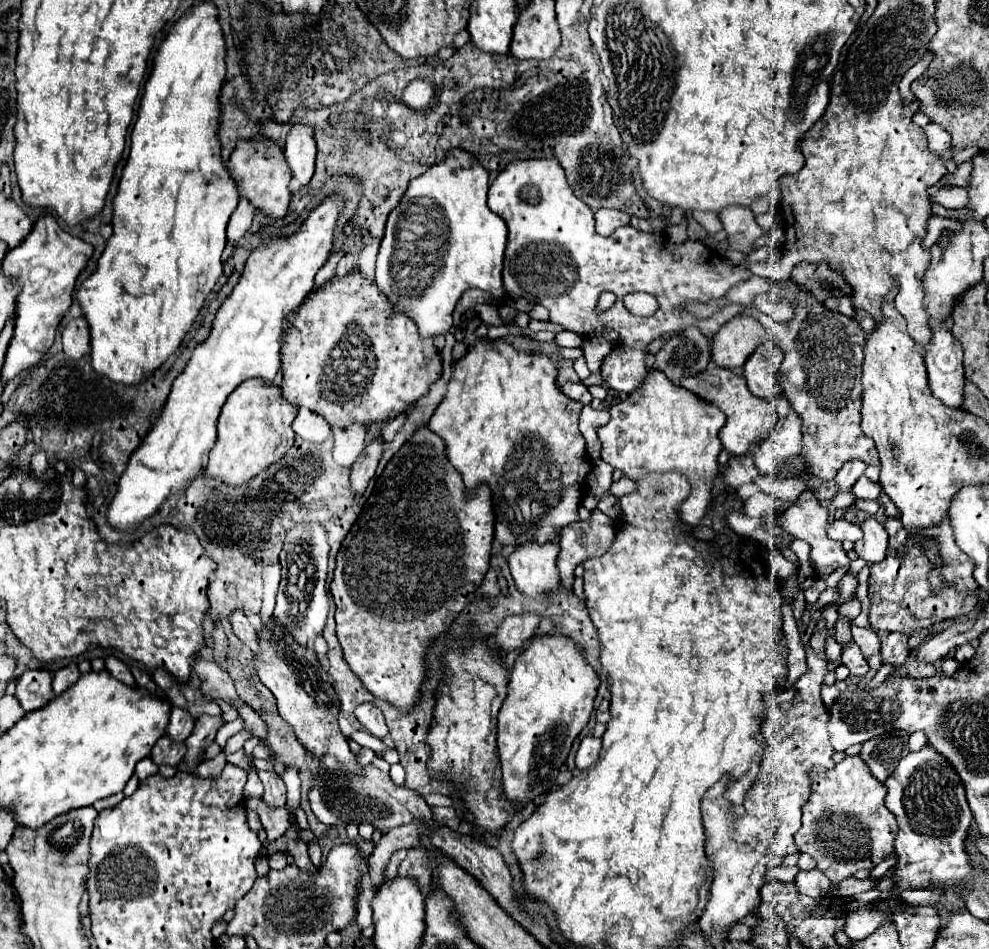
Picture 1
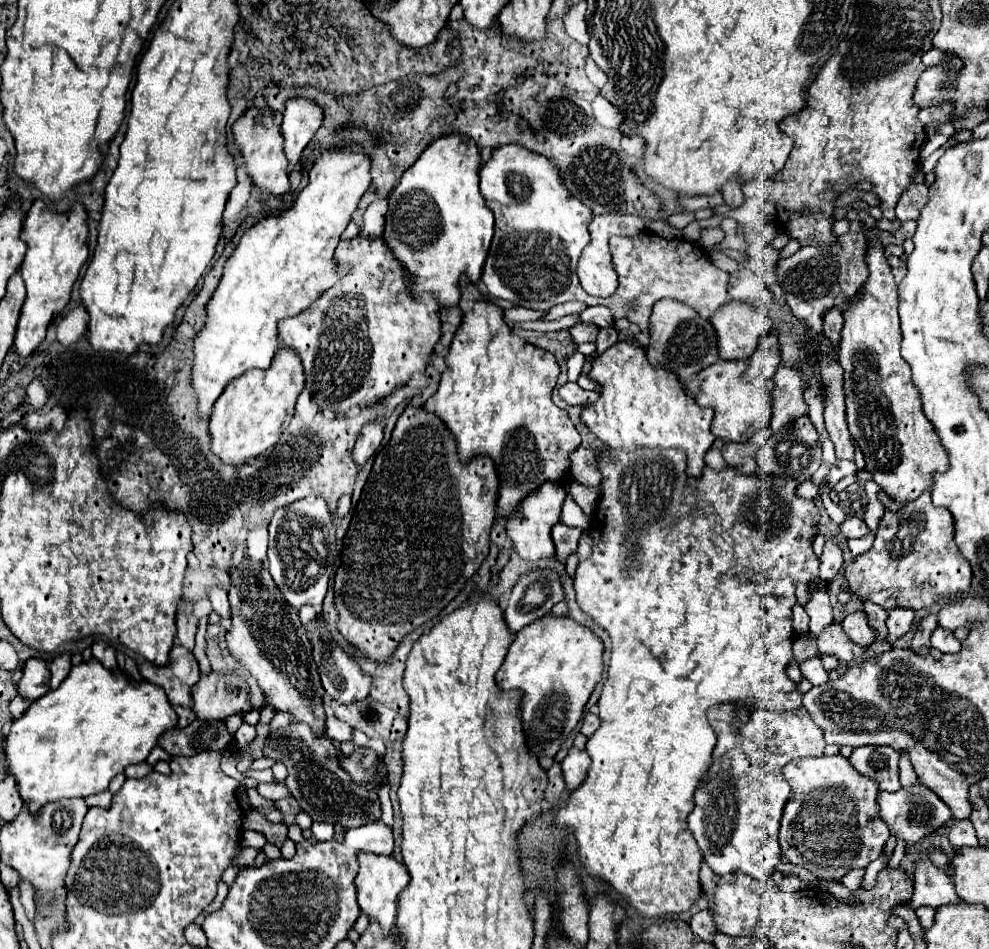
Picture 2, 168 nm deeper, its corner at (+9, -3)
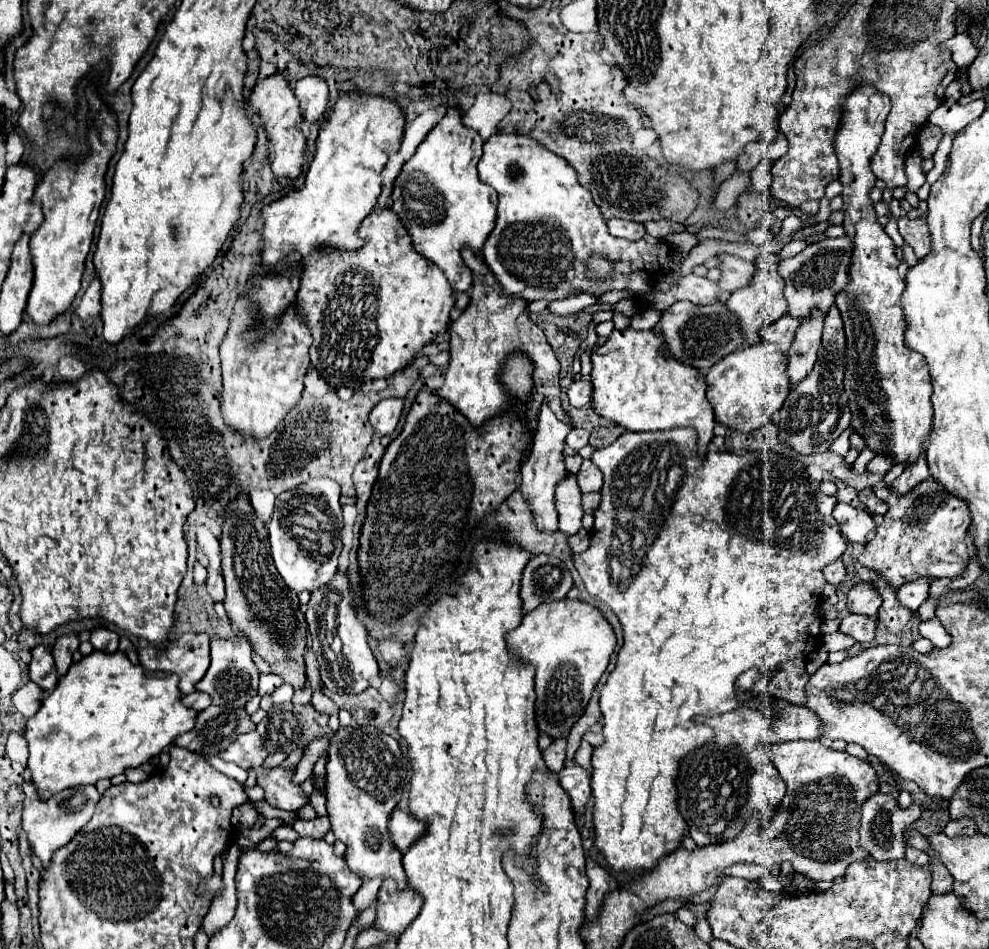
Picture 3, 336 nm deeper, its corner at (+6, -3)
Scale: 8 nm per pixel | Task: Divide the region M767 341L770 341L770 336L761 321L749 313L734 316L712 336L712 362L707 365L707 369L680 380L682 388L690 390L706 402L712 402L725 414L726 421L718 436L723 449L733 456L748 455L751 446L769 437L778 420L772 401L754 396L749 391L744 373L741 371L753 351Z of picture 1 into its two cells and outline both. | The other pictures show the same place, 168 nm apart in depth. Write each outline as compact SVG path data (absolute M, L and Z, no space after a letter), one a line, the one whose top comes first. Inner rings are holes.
M741 313L712 336L712 362L722 368L743 370L753 351L767 341L770 336L761 321L749 313Z
M711 362L704 372L682 378L680 386L690 390L702 400L712 402L725 414L726 421L718 436L722 442L723 449L730 455L748 455L750 447L768 438L770 431L773 431L773 427L777 423L778 417L772 401L754 396L749 391L744 373L741 370L722 368L722 366L717 366Z

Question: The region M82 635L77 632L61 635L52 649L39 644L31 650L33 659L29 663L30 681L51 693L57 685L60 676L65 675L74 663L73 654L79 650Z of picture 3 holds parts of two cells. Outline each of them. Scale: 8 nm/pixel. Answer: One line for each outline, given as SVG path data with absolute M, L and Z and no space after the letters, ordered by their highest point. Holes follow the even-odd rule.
M71 632L56 639L52 652L58 675L65 675L69 667L74 663L73 654L79 650L81 637L81 634Z
M39 644L31 650L31 654L33 659L31 659L28 669L30 681L44 689L46 694L51 693L60 678L52 649L47 649L45 645Z

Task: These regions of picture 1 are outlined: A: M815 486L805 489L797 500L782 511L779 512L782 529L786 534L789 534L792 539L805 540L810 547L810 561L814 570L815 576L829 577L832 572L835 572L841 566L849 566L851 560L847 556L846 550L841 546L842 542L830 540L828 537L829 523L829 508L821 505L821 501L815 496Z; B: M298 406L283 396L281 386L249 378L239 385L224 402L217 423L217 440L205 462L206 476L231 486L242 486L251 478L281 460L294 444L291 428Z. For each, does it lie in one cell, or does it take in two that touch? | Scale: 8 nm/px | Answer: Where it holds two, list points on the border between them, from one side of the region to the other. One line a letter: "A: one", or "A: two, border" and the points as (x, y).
A: one
B: one

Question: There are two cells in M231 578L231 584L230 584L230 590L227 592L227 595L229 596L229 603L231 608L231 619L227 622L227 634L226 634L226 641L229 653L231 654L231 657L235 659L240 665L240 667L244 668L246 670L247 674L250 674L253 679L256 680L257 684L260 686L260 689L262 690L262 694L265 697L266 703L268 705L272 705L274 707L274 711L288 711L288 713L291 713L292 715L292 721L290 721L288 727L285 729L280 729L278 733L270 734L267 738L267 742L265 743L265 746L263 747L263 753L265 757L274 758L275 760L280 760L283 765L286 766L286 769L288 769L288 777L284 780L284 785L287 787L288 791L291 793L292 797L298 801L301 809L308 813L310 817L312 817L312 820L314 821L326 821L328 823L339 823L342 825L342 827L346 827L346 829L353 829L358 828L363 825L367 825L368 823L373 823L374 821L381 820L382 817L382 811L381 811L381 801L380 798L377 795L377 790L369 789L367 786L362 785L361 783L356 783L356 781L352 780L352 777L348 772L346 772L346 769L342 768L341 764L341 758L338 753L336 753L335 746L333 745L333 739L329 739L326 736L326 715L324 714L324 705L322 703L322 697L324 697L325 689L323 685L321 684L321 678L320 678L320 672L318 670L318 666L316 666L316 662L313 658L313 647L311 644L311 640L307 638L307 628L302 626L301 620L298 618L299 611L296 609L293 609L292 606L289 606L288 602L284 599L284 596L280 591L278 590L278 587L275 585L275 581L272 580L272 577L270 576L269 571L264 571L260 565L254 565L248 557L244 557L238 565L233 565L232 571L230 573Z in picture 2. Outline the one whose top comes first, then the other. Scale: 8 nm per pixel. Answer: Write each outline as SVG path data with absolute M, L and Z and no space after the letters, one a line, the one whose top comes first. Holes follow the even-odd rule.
M244 557L238 565L233 565L230 578L232 581L227 595L231 619L227 622L226 641L231 657L256 680L266 703L272 705L275 712L288 711L292 715L292 720L309 725L316 736L325 735L327 717L322 703L325 689L321 684L320 672L313 658L311 640L306 635L307 628L302 626L298 618L299 611L289 606L269 571L264 571L260 565L254 565L248 557Z
M295 720L267 738L263 747L265 757L280 760L286 766L288 777L283 783L312 820L339 823L346 829L381 820L381 801L377 790L352 780L351 775L342 768L342 757L336 753L333 739L329 739L326 734L316 736L309 725Z

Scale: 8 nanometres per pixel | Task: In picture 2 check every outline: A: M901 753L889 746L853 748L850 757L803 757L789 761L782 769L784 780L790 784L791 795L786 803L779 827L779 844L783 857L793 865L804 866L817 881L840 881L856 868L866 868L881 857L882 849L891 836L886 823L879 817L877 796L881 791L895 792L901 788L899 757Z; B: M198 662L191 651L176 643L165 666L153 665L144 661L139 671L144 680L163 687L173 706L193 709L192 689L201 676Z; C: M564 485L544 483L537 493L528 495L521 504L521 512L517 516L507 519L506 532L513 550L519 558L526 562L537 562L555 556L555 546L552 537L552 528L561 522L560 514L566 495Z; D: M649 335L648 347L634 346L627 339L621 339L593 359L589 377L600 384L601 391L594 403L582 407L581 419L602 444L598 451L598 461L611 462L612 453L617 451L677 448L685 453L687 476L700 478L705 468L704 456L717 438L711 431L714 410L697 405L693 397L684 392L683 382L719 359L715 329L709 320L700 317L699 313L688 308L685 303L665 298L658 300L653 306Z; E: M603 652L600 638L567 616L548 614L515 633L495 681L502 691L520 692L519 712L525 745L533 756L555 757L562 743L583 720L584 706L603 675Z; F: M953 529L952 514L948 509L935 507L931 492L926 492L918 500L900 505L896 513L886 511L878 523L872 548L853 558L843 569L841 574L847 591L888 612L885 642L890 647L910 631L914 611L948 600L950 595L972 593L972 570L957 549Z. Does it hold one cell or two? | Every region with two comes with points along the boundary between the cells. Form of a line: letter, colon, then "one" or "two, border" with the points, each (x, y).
A: two, border (849, 758), (849, 762), (861, 774), (872, 780), (877, 785), (879, 791)
B: one
C: one
D: two, border (645, 348), (645, 356), (652, 365), (668, 370), (682, 382)
E: one
F: two, border (888, 612), (901, 606), (909, 608), (913, 612)

